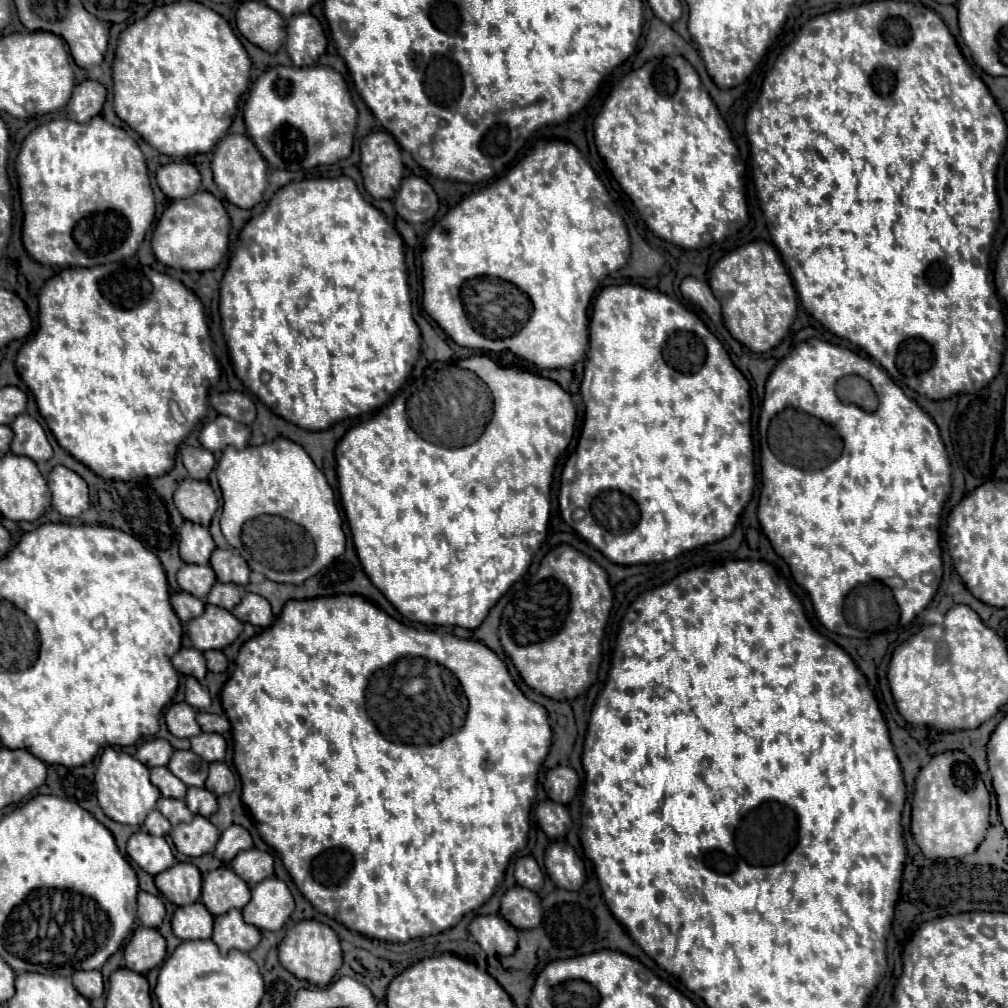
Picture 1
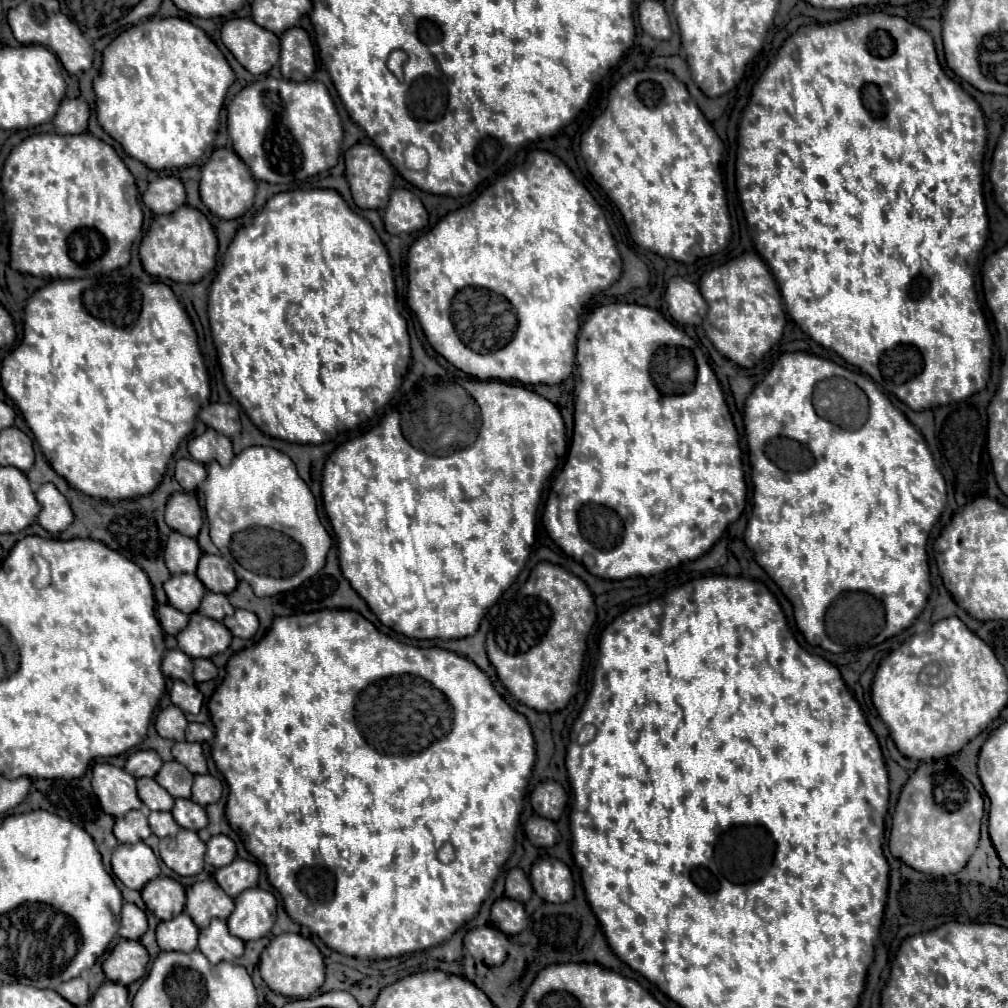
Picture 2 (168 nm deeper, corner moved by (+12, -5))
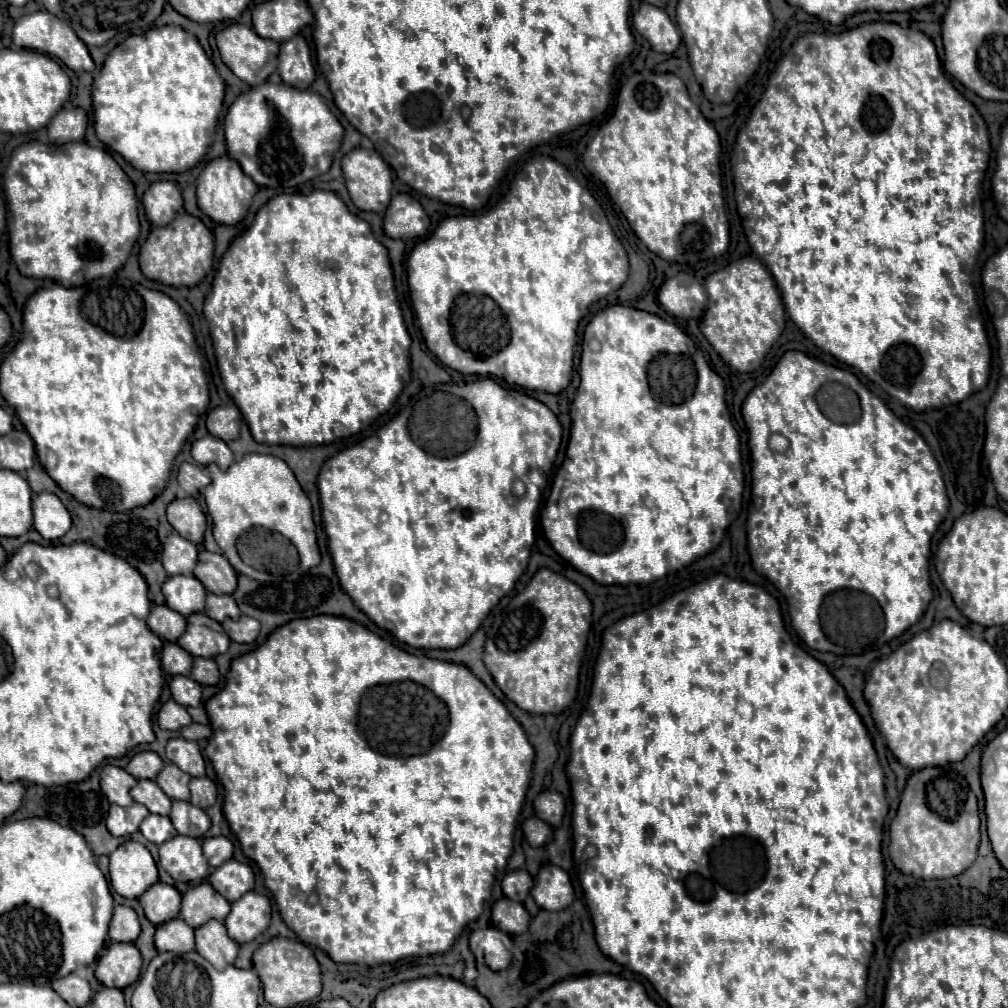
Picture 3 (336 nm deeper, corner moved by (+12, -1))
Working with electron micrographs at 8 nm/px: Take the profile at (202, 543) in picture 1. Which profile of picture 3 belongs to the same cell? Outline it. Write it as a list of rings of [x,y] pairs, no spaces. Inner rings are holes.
[[[172,532],[166,542],[164,542],[164,552],[162,552],[162,564],[168,576],[176,574],[192,574],[194,564],[198,562],[198,548],[196,544],[188,542],[180,534]]]

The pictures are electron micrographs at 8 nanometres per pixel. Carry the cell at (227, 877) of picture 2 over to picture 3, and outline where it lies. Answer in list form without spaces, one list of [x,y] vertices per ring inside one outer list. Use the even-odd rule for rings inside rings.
[[[232,858],[226,864],[214,868],[212,874],[208,876],[208,882],[214,886],[214,890],[218,894],[222,894],[222,896],[226,896],[226,900],[234,902],[242,894],[246,894],[254,888],[254,872],[248,864],[240,864]]]

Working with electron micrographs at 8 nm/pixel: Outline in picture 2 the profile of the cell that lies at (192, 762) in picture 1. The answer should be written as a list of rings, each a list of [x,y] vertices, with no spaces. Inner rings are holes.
[[[176,760],[164,762],[160,772],[156,774],[156,782],[168,790],[174,798],[190,798],[190,788],[192,788],[192,772],[178,764]]]

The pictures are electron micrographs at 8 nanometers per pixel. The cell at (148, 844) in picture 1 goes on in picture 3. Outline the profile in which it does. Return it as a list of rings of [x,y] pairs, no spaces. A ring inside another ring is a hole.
[[[124,842],[110,854],[110,882],[122,898],[138,898],[158,882],[158,868],[144,844]]]

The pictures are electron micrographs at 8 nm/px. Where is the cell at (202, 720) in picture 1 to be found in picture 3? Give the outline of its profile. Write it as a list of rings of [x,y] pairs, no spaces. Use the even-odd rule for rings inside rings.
[[[188,724],[186,728],[180,730],[184,740],[208,740],[212,736],[212,728],[204,726],[204,724]]]

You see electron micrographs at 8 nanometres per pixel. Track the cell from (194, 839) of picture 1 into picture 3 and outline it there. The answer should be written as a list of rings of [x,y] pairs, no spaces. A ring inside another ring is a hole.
[[[174,836],[160,846],[160,866],[176,882],[196,882],[208,876],[208,862],[196,838]]]

